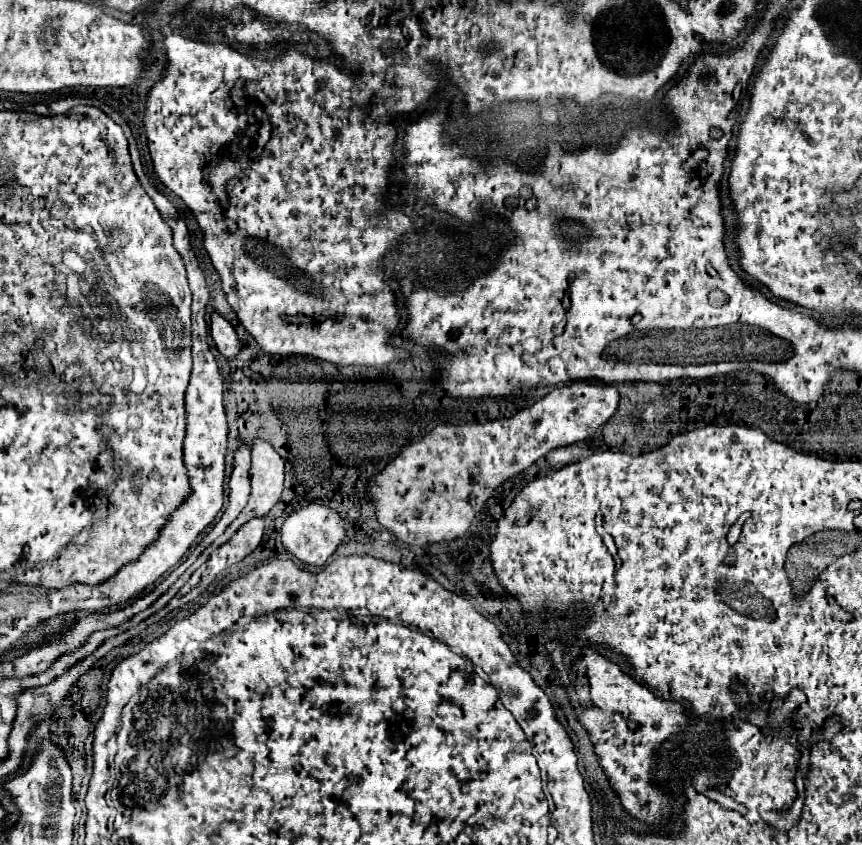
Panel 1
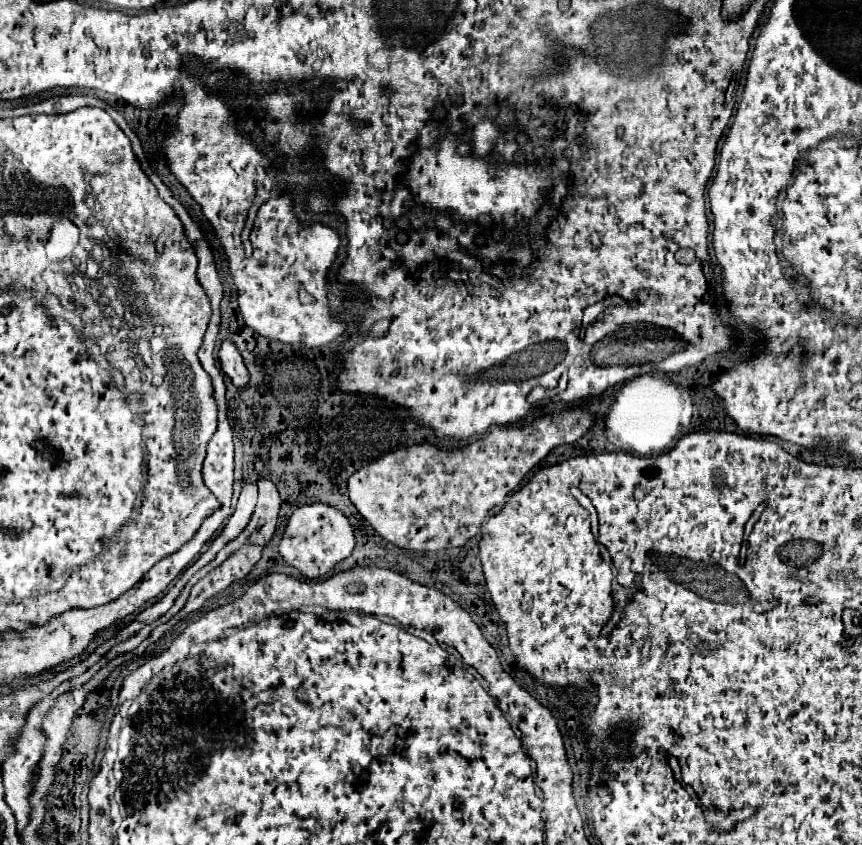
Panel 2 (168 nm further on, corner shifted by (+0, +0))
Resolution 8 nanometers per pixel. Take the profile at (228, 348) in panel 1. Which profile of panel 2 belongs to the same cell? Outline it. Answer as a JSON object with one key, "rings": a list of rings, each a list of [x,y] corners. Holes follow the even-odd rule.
{"rings":[[[224,340],[222,348],[220,348],[220,366],[236,388],[242,390],[248,386],[248,378],[250,378],[248,370],[244,366],[244,360],[242,360],[238,348],[230,340]]]}

